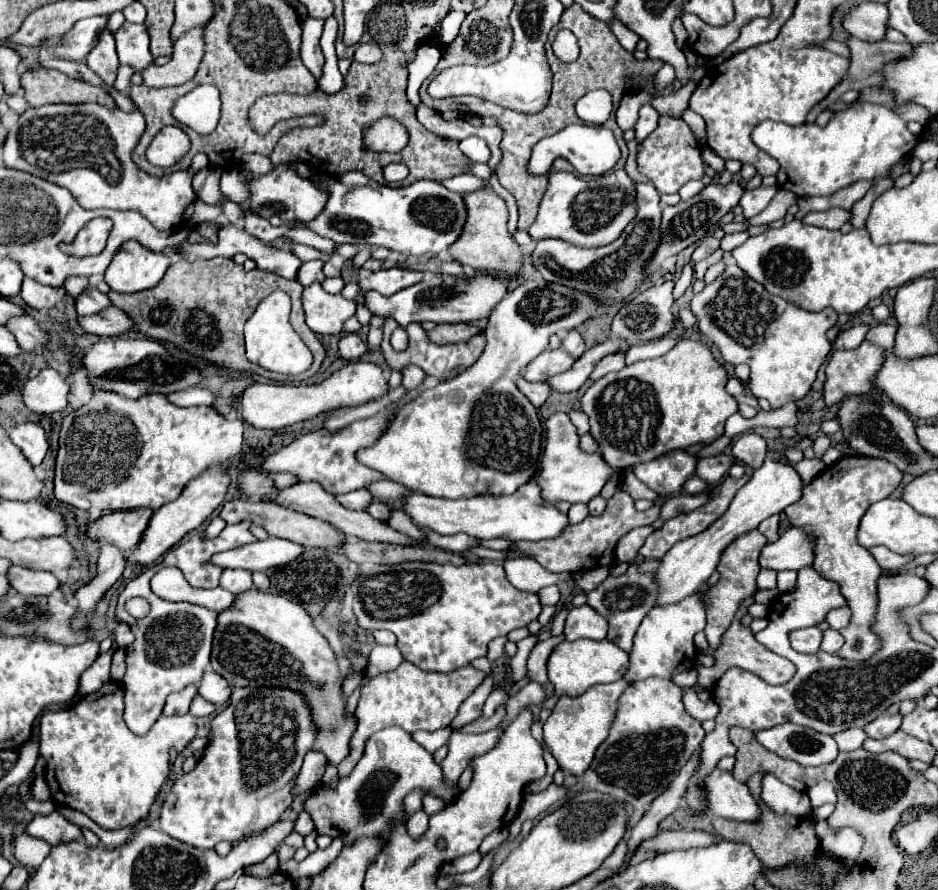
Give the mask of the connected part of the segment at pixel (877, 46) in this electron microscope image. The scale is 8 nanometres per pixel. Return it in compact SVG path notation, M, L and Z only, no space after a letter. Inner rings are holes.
M850 37L846 43L852 51L848 75L826 99L822 99L820 103L816 103L812 107L812 111L808 113L808 119L806 119L808 123L814 123L816 117L824 109L832 107L846 91L850 91L850 89L862 91L866 85L880 85L884 65L894 63L906 55L912 55L912 49L914 49L910 43L898 45L898 43L890 43L886 39L878 41L878 43L866 43L856 37Z

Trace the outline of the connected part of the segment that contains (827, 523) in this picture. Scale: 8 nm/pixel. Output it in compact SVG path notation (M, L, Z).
M842 457L834 465L826 467L810 485L804 487L804 495L794 505L786 507L786 515L794 527L800 527L806 535L814 537L814 569L832 581L840 583L842 595L848 599L852 609L852 621L842 629L846 639L844 647L838 651L840 657L862 661L872 657L878 649L878 637L872 633L870 625L874 623L876 613L876 581L882 575L882 569L876 565L868 549L858 545L856 533L860 519L868 505L890 497L902 481L902 473L886 459L874 457Z

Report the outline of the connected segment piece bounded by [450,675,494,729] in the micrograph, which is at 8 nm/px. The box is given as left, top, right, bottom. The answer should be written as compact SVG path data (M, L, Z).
M488 675L488 677L478 685L478 689L460 705L458 715L454 717L454 721L450 723L450 727L452 727L452 729L460 729L460 727L464 727L466 723L478 719L478 717L482 715L482 705L484 705L484 701L486 701L486 697L490 695L492 689L494 689L494 681L492 681L492 675Z

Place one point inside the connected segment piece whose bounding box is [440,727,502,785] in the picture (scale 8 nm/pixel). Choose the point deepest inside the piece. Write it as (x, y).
(462, 747)

